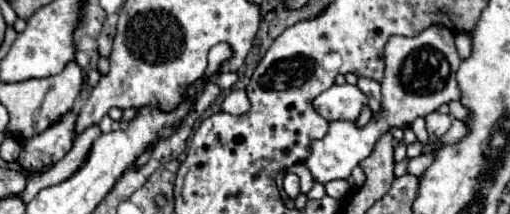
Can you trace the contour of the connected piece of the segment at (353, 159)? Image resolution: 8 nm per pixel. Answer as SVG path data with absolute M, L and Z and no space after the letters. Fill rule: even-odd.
M430 25L428 29L424 29L422 33L418 33L414 37L390 37L386 47L384 47L384 63L386 63L386 69L384 69L384 77L380 81L380 85L382 85L382 101L380 101L382 111L372 115L372 119L364 127L358 127L356 121L332 121L330 127L328 127L328 133L324 135L324 139L314 139L312 141L310 155L304 159L304 165L312 173L314 181L328 183L328 181L334 181L334 179L350 177L352 169L372 153L376 141L384 133L388 133L392 127L406 129L406 127L412 125L412 121L416 117L428 115L428 113L436 111L440 105L450 103L450 101L460 97L460 89L458 89L458 83L456 83L456 71L458 71L458 65L460 65L460 57L458 57L456 47L454 47L454 31L448 29L448 27ZM444 61L450 65L448 75L444 75Z

